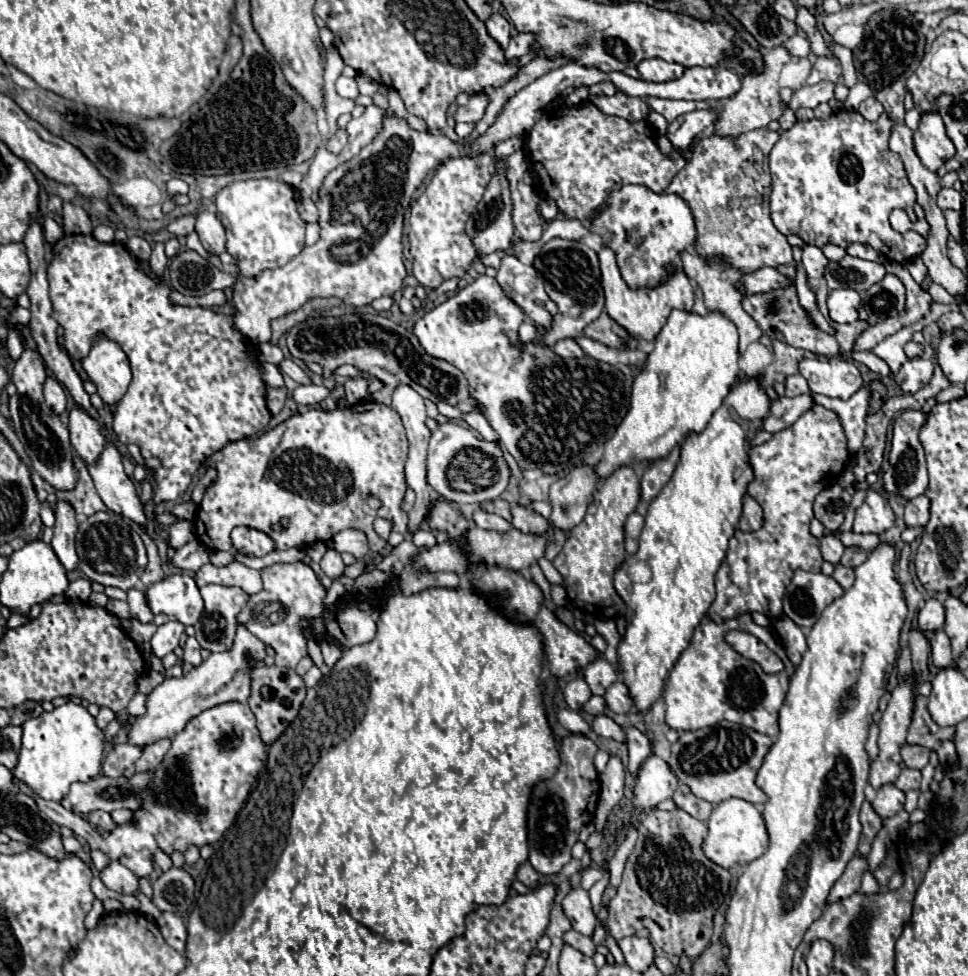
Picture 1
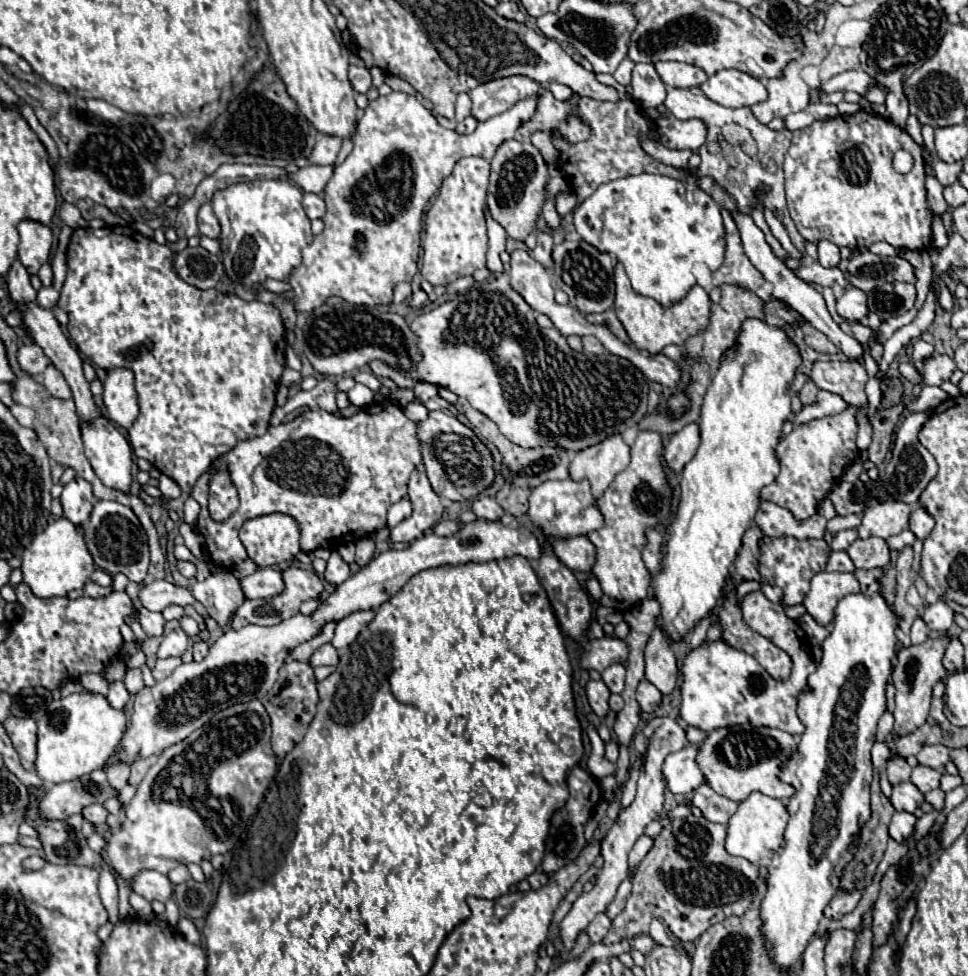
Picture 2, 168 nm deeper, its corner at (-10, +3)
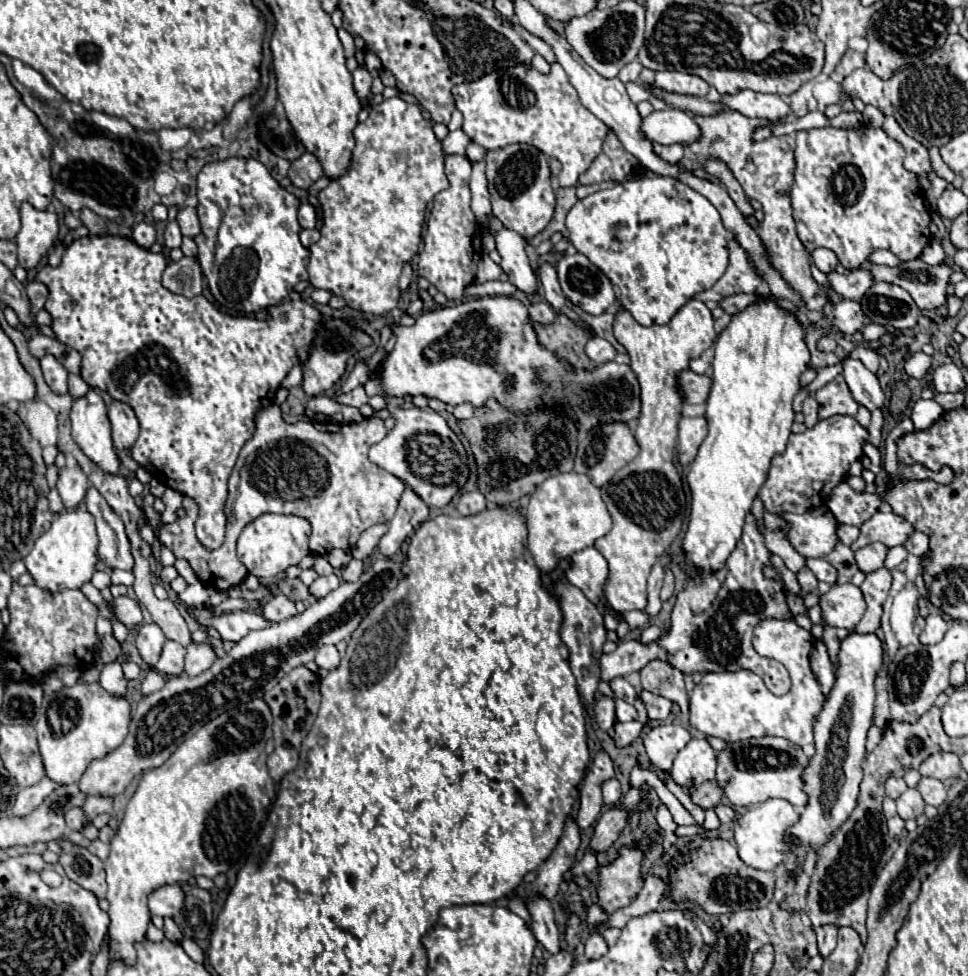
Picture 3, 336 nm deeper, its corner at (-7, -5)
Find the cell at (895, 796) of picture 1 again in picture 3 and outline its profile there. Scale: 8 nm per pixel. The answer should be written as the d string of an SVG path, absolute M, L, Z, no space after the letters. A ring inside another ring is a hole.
M907 789L901 797L895 799L897 803L897 813L901 819L917 819L921 813L923 813L923 799L921 799L921 793L917 789Z

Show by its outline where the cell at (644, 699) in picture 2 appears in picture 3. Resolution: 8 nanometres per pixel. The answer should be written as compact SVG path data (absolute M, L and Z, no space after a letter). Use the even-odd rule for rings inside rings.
M641 691L639 693L645 709L647 709L647 715L651 721L663 721L669 717L669 709L671 709L671 701L665 699L665 697L659 697L655 693L649 693L649 691Z

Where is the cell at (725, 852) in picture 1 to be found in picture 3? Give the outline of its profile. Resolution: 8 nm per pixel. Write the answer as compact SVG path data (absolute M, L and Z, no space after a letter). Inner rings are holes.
M769 799L769 801L763 801L759 805L745 809L735 819L735 827L733 827L741 861L747 863L749 867L755 867L761 871L773 871L789 853L789 849L783 841L783 835L785 835L785 829L789 825L793 825L797 819L799 819L799 815L795 813L793 805L785 799Z

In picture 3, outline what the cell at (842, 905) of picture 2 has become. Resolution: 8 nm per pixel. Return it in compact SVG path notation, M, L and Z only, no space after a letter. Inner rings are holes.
M821 925L821 927L815 929L815 933L817 933L817 943L819 943L819 953L821 953L823 957L827 957L827 955L835 949L837 929L839 929L839 925Z

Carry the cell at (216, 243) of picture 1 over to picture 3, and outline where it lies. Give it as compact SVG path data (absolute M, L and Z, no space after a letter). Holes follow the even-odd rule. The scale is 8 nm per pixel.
M183 207L177 215L177 221L179 221L179 227L181 227L183 235L197 237L201 233L201 223L199 223L195 207Z

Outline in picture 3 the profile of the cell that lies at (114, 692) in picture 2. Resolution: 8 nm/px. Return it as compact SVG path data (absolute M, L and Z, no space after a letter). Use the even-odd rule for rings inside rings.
M109 663L101 671L101 687L107 693L113 693L115 697L125 697L127 693L127 681L123 677L119 663Z

